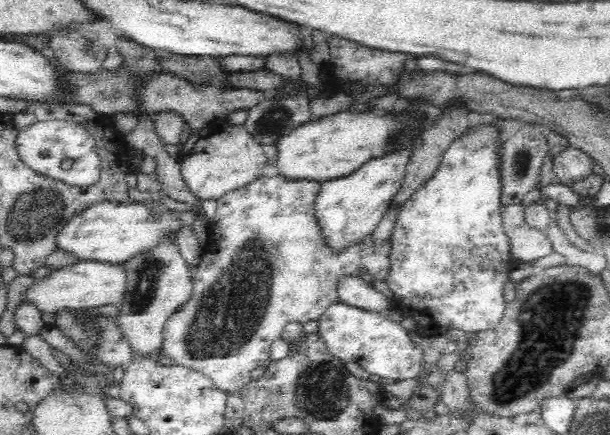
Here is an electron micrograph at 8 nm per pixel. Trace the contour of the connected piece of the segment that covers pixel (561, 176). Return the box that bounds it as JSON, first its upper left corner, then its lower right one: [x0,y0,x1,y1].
[553,145,594,186]

